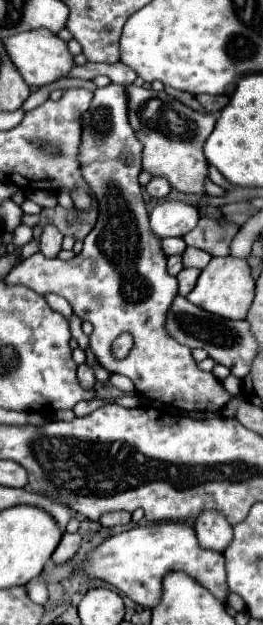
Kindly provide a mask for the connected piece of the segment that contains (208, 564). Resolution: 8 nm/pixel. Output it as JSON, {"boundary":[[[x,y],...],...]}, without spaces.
{"boundary":[[[153,523],[145,527],[133,527],[119,535],[105,539],[93,553],[87,553],[81,561],[69,559],[63,563],[49,563],[41,573],[43,583],[65,581],[83,573],[89,579],[103,579],[125,593],[141,607],[153,609],[161,601],[163,577],[171,571],[183,571],[201,587],[209,589],[213,597],[227,603],[227,577],[225,559],[221,553],[211,553],[199,547],[195,531],[187,523]]]}

